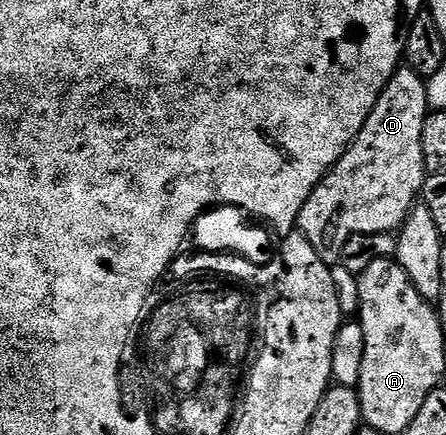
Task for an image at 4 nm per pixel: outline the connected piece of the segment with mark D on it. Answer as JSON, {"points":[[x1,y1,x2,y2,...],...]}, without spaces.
{"points":[[407,66,397,68,346,154,324,175,300,211,298,230,322,262,338,264,342,246,358,234,395,233,403,226,412,203,424,191,422,126,429,111,425,77]]}

